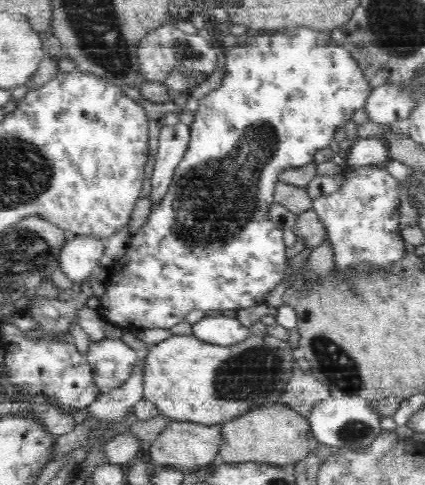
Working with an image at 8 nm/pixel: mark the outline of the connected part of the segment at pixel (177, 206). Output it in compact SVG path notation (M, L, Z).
M291 26L281 32L263 34L251 38L245 46L237 46L222 56L222 61L227 65L223 83L219 88L212 90L204 98L199 100L199 108L196 111L195 120L190 125L190 141L183 158L179 161L175 170L169 191L163 196L163 200L152 206L147 221L135 234L130 235L128 246L123 259L109 267L109 274L105 282L105 294L99 296L99 311L108 323L123 330L165 328L170 329L183 322L191 310L239 310L263 303L267 292L273 290L285 276L285 243L283 243L283 231L277 228L269 219L269 207L273 202L274 189L279 184L279 174L289 170L305 166L313 162L317 150L329 147L338 129L352 121L355 111L363 109L373 88L366 74L345 47L334 44L328 31L311 30L305 26Z

